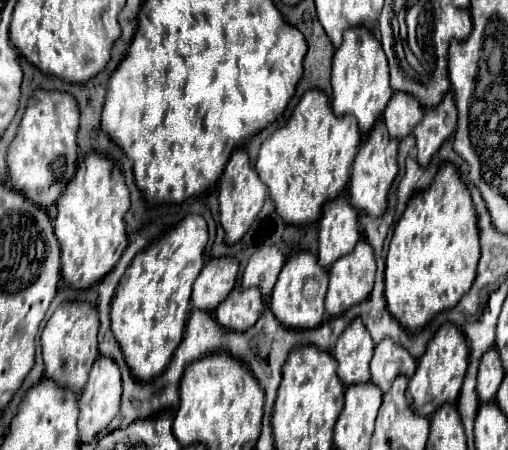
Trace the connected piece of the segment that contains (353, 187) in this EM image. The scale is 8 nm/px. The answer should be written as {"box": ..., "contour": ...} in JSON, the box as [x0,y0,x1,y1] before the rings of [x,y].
{"box":[348,118,398,216],"contour":[[[378,118],[368,132],[366,140],[360,144],[360,150],[352,162],[352,174],[350,174],[350,188],[348,188],[348,200],[350,204],[360,210],[368,212],[370,216],[380,216],[386,208],[386,196],[392,186],[392,180],[398,174],[398,164],[396,164],[396,150],[398,150],[398,140],[392,140],[388,134],[388,128],[382,118]]]}

